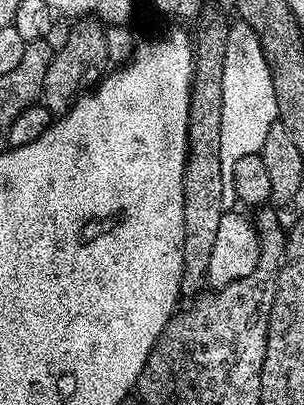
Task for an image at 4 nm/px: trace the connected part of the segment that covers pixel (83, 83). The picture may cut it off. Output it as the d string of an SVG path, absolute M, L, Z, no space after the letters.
M83 17L72 22L69 29L69 41L65 41L65 46L51 56L51 64L43 82L42 106L49 108L52 116L62 116L67 108L79 98L81 92L90 88L93 81L104 74L103 66L108 66L108 63L104 24L95 17Z

